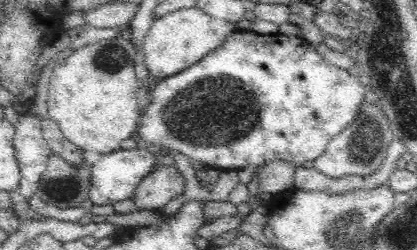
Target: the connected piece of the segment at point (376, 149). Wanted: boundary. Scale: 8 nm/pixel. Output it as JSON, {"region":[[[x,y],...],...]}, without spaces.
{"region":[[[365,101],[358,117],[329,141],[325,152],[313,161],[313,166],[321,174],[333,179],[373,174],[383,164],[389,143],[393,139],[389,119],[375,105]]]}

